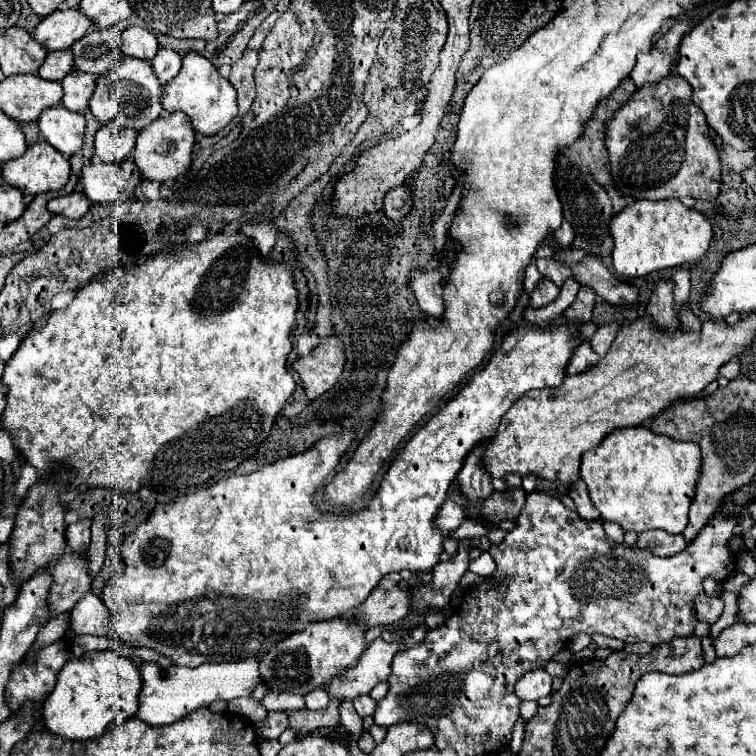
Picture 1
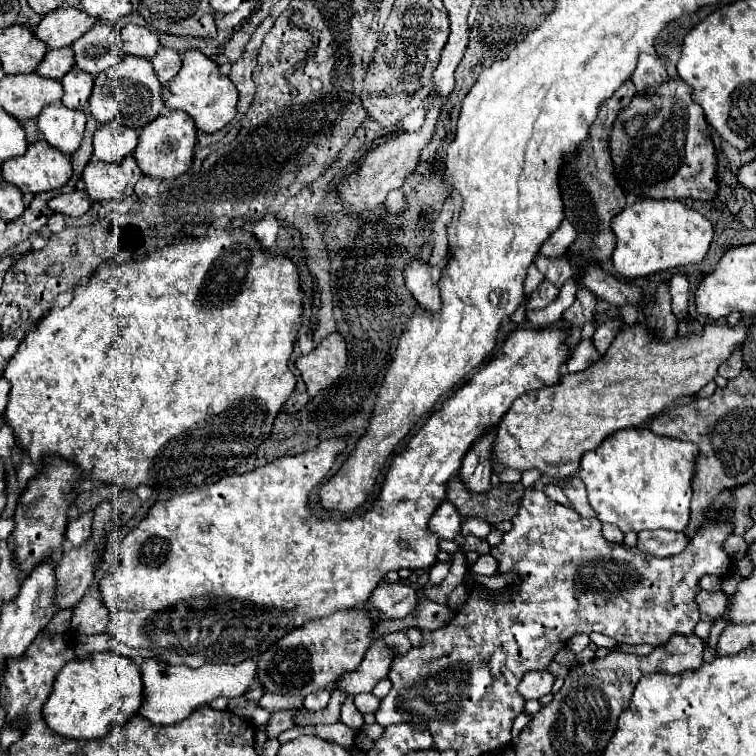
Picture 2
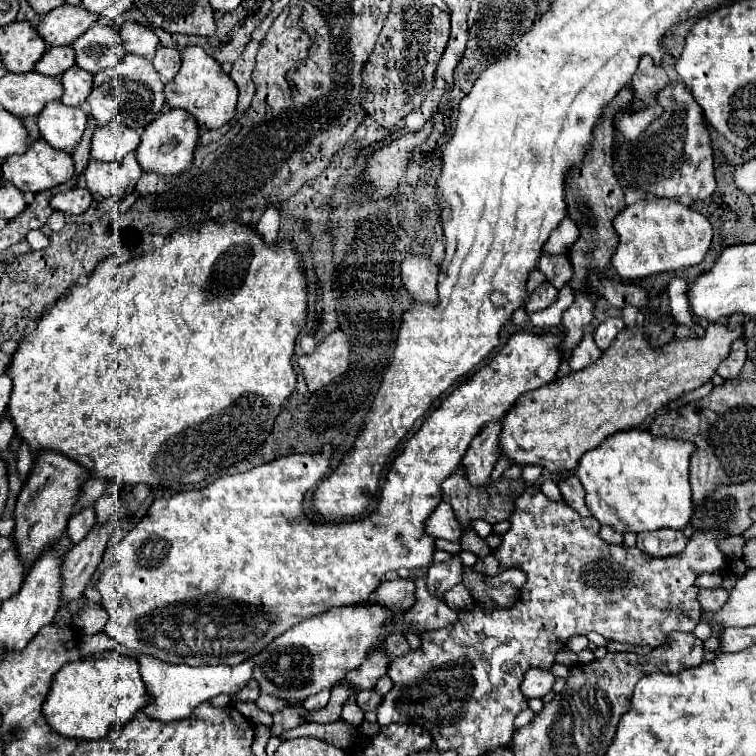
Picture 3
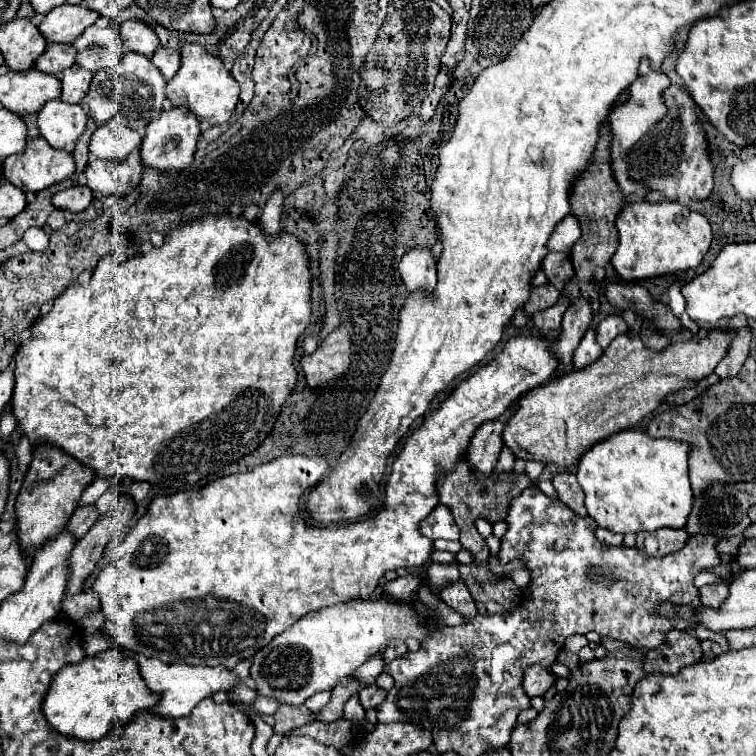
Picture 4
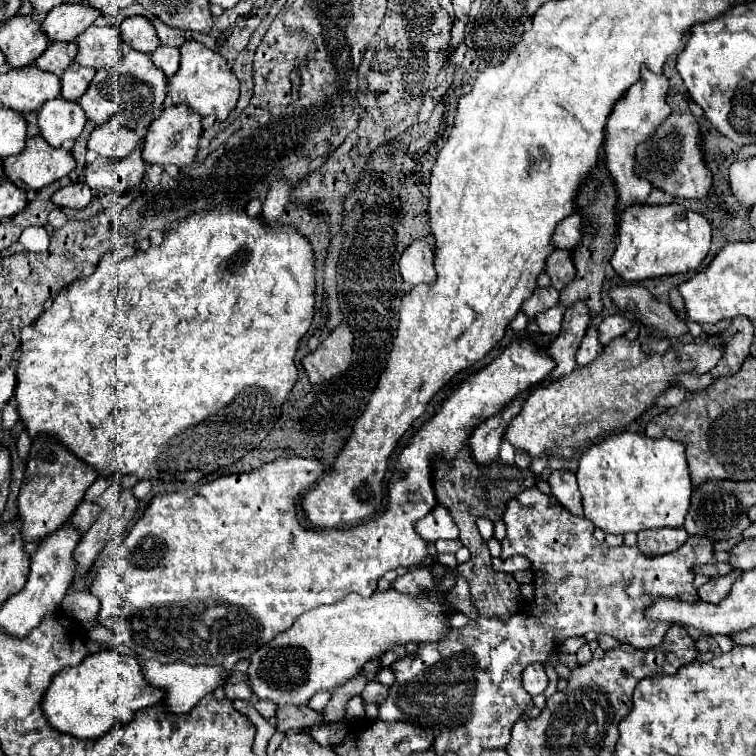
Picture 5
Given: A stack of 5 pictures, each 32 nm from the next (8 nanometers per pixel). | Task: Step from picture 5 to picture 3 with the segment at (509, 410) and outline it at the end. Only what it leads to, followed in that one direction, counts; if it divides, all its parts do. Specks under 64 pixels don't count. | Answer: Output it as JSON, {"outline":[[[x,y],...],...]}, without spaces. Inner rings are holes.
{"outline":[[[500,422],[488,424],[470,444],[462,466],[466,472],[468,482],[474,486],[486,486],[490,482],[490,474],[494,470],[494,464],[498,460],[498,434],[500,434]]]}

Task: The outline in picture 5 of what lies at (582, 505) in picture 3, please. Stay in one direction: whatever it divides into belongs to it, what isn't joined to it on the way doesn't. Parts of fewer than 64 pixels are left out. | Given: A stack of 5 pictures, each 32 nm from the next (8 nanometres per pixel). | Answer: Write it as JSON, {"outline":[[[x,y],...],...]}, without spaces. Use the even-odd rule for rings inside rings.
{"outline":[[[554,470],[548,478],[552,486],[552,494],[558,498],[558,502],[568,508],[576,516],[584,516],[582,508],[582,494],[576,484],[576,476],[570,470]]]}

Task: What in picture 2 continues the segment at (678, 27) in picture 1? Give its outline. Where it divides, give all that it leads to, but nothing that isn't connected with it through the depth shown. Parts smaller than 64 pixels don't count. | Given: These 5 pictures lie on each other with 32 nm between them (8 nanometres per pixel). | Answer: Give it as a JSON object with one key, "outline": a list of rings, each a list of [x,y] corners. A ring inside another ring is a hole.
{"outline":[[[640,54],[638,66],[632,74],[632,82],[638,90],[638,94],[644,94],[644,90],[648,90],[648,88],[658,88],[666,80],[668,80],[666,60],[662,56]]]}

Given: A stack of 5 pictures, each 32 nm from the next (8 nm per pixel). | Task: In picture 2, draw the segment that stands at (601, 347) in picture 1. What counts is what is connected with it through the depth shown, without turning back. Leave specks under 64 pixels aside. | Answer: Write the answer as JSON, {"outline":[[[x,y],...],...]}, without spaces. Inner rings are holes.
{"outline":[[[608,320],[608,322],[600,324],[600,326],[596,328],[596,334],[592,336],[594,348],[596,348],[600,354],[606,354],[608,346],[612,344],[612,340],[616,338],[616,334],[618,334],[620,328],[622,328],[622,322],[618,322],[618,320]]]}

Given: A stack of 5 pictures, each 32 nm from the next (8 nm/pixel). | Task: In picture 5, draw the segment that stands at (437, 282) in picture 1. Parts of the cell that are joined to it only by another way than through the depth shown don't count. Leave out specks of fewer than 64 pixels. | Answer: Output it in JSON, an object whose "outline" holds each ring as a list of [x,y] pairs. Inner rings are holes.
{"outline":[[[430,238],[412,242],[408,250],[402,254],[398,266],[408,288],[414,288],[418,284],[432,284],[436,280],[436,270],[432,262]]]}

